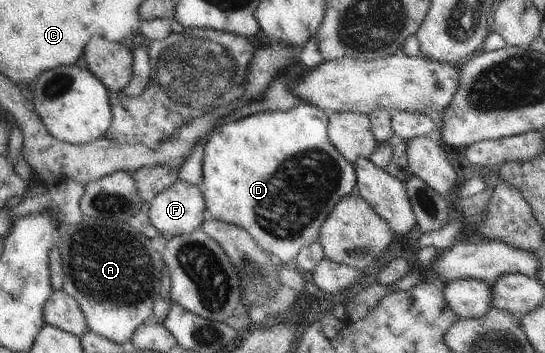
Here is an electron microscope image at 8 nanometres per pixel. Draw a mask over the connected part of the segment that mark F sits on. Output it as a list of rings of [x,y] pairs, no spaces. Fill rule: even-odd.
[[[178,177],[154,196],[148,215],[163,237],[169,240],[200,228],[205,222],[206,206],[202,189]]]

